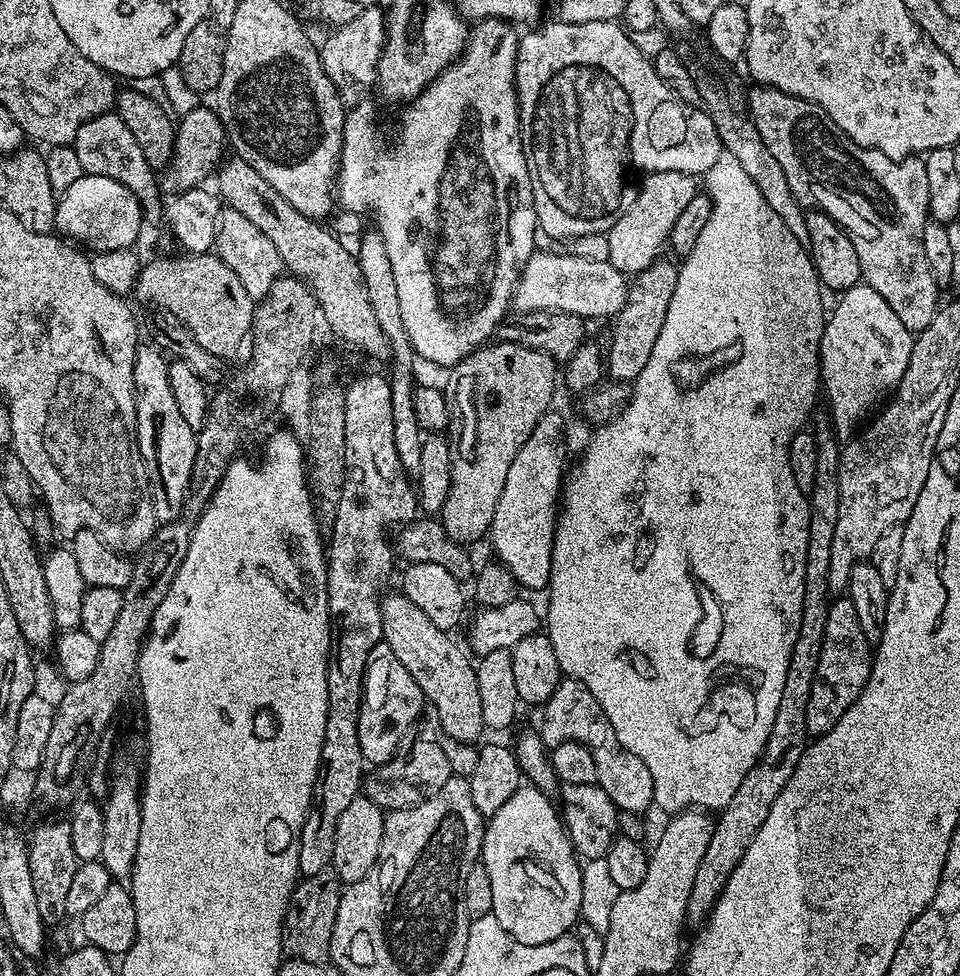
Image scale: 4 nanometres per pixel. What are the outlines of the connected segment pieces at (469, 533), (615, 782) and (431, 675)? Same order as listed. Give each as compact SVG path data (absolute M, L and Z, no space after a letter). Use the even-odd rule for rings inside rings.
M496 342L459 360L452 365L447 376L448 385L443 385L442 391L450 413L446 429L446 439L452 450L450 494L446 494L438 519L448 537L462 545L472 546L475 540L483 536L485 539L491 533L494 510L498 510L498 498L502 498L502 486L506 486L506 473L510 470L510 462L514 462L514 454L522 450L526 438L530 438L534 426L538 426L538 418L553 407L552 395L556 392L556 384L558 388L558 364L542 350Z
M571 678L561 679L558 690L554 690L554 694L550 694L550 698L542 706L542 712L544 712L544 717L540 720L538 731L544 745L551 750L557 748L563 740L576 740L582 746L586 746L590 754L594 754L594 766L598 766L596 783L602 790L606 790L606 794L610 794L610 798L616 803L619 811L644 814L647 813L648 807L650 809L653 807L654 778L650 778L650 770L646 770L646 762L642 762L638 754L630 754L630 750L626 750L626 746L618 742L618 734L614 734L614 726L610 726L602 706L598 706L594 694L590 694L590 690L586 690L582 682Z
M403 594L385 595L381 599L380 609L383 643L394 650L398 662L410 670L410 678L418 682L425 701L437 712L435 723L439 731L458 742L471 744L479 741L479 736L485 735L486 729L473 657L467 651L464 653L448 637L451 635L445 629L434 626L434 622L430 622L430 618L426 618L426 614L422 614L422 610L418 610L418 606L414 606L414 602Z

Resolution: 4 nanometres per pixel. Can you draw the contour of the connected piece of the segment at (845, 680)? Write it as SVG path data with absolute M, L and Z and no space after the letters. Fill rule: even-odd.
M836 598L829 603L826 614L826 630L822 638L822 654L818 658L818 674L814 674L814 690L810 690L810 702L806 706L806 726L813 737L828 732L846 714L846 710L862 694L870 678L873 645L862 634L862 622L854 610L854 602Z

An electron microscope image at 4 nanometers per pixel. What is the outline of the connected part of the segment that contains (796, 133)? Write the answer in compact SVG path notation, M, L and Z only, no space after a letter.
M753 87L748 96L747 115L762 136L775 161L782 166L794 198L805 209L825 212L852 237L863 283L868 284L898 314L906 330L920 333L938 311L936 291L938 285L932 277L930 262L926 262L926 250L922 247L922 230L930 222L928 199L930 190L926 187L926 166L919 155L913 154L904 160L886 158L882 150L863 148L847 136L813 100L803 100L794 94L786 94L777 88Z

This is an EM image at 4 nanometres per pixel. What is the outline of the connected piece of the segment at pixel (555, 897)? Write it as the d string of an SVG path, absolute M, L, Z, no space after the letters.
M522 786L498 809L498 814L487 817L484 830L482 863L486 866L486 874L490 874L490 891L494 894L490 915L502 922L506 934L523 944L554 942L554 938L569 935L573 931L572 923L581 919L582 864L557 805L548 800L551 800L549 793Z

